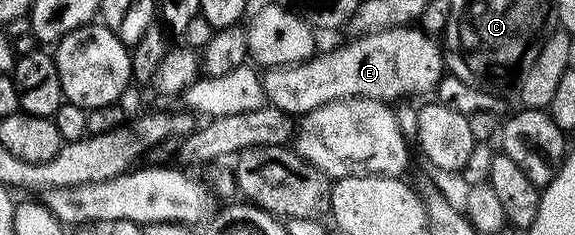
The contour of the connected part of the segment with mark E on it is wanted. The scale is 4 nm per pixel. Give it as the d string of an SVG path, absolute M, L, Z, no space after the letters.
M414 25L360 34L336 50L318 53L289 67L270 67L262 73L267 102L292 116L302 116L342 98L372 98L388 104L434 91L445 76L442 45Z

